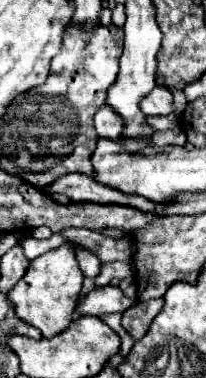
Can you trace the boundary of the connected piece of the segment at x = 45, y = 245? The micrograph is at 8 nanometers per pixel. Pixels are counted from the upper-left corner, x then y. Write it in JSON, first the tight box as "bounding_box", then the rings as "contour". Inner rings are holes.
{"bounding_box":[23,234,65,260],"contour":[[[53,234],[53,236],[47,238],[47,240],[37,240],[37,238],[31,236],[31,238],[27,238],[25,244],[23,244],[23,252],[25,252],[25,256],[27,256],[29,260],[33,260],[33,258],[37,258],[37,256],[49,252],[49,250],[55,250],[55,248],[61,246],[61,244],[65,244],[65,240],[63,240],[61,234]]]}

